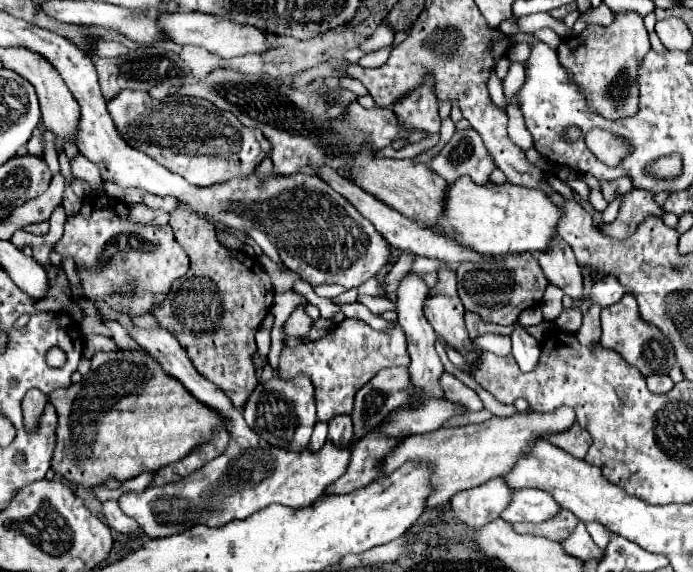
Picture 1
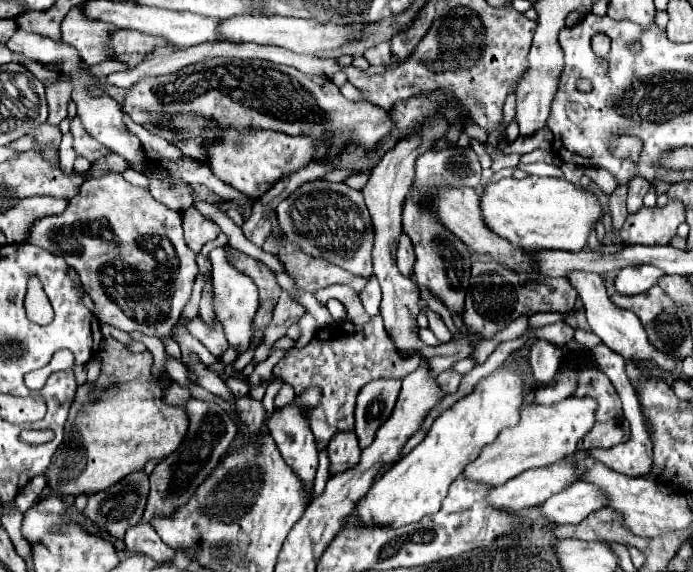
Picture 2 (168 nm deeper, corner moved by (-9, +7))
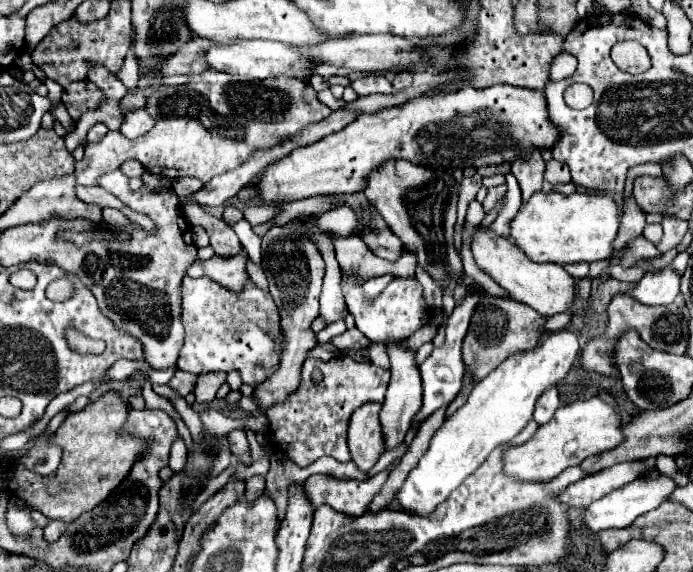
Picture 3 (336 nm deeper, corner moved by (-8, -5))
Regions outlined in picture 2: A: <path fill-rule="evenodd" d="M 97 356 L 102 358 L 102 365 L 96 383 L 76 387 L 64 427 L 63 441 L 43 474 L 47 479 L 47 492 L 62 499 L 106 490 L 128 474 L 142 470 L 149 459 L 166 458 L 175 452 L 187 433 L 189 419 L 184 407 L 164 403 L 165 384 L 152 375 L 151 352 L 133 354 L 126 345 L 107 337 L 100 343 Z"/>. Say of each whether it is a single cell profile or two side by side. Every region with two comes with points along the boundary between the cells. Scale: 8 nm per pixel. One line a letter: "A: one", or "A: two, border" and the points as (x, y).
A: one

